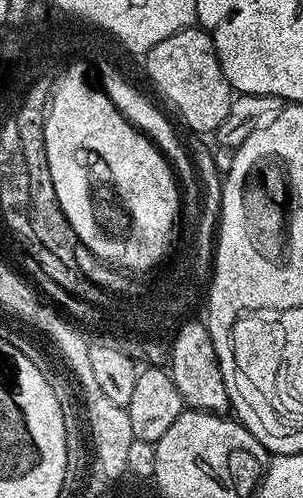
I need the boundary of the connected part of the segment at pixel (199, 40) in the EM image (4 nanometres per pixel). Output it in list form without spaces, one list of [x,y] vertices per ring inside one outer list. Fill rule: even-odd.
[[[181,29],[176,31],[176,35],[168,35],[168,39],[160,39],[160,43],[156,43],[156,47],[145,54],[144,61],[151,83],[174,104],[175,111],[192,132],[213,134],[220,123],[224,123],[232,90],[220,67],[216,47],[205,29]]]

